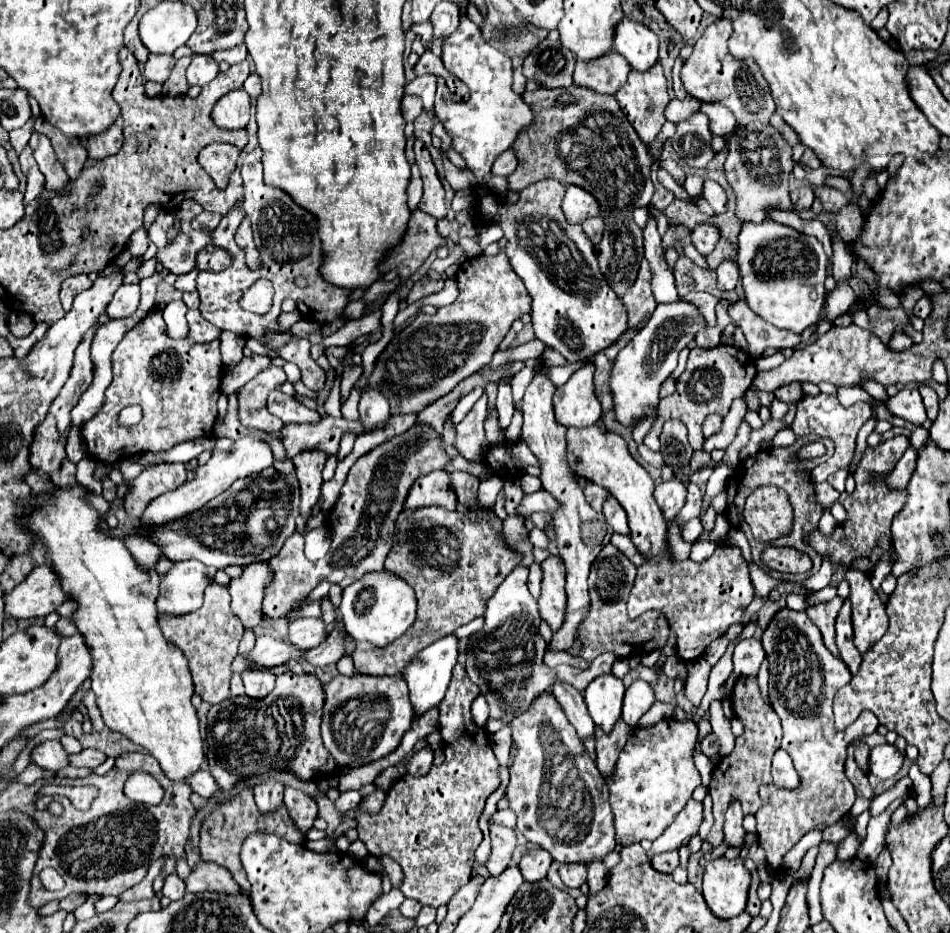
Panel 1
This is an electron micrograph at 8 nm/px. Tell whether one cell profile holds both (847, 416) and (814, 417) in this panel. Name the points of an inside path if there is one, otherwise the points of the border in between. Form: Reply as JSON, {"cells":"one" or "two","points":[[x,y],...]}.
{"cells":"one","points":[[830,418]]}

